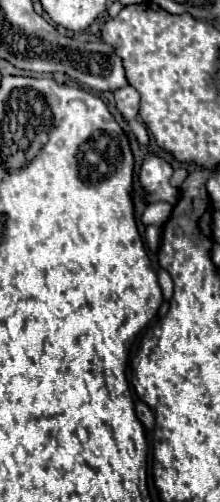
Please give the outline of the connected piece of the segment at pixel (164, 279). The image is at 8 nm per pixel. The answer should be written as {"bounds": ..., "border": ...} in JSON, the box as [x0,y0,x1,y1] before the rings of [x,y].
{"bounds":[158,269,172,301],"border":[[[158,269],[158,283],[160,283],[160,287],[162,287],[162,295],[164,295],[164,299],[166,301],[170,301],[170,293],[172,293],[172,279],[170,279],[170,275],[166,273],[166,269]]]}

